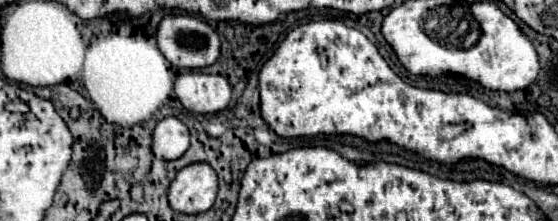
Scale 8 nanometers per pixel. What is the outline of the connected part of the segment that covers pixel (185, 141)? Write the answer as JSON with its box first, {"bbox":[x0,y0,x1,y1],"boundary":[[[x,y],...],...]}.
{"bbox":[153,117,189,159],"boundary":[[[165,117],[153,131],[153,153],[159,159],[179,159],[189,149],[189,129],[177,117]]]}

